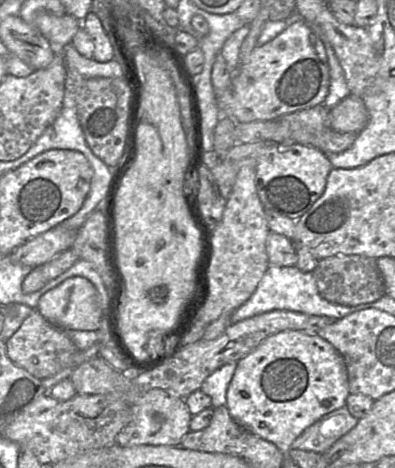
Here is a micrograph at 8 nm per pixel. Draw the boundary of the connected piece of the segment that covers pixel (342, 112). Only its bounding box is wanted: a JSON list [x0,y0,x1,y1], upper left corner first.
[329,94,368,133]

